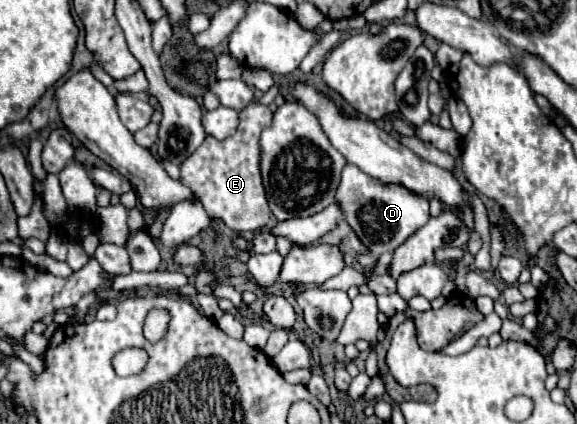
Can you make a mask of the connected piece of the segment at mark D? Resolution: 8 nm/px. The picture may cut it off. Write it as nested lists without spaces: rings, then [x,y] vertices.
[[[346,164],[342,170],[342,180],[336,192],[336,204],[342,208],[344,220],[356,232],[360,242],[374,256],[396,250],[412,232],[416,232],[416,228],[424,226],[430,218],[428,198],[404,188],[402,184],[384,184],[364,174],[354,164]]]

